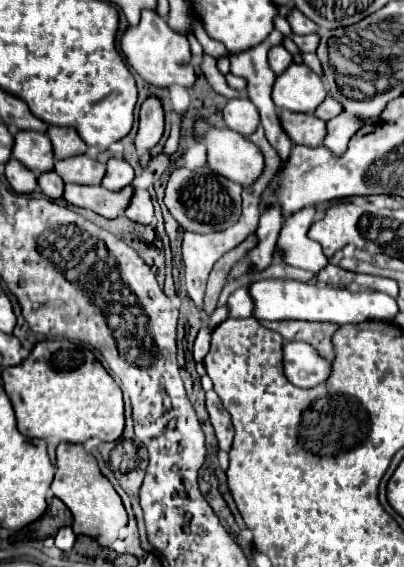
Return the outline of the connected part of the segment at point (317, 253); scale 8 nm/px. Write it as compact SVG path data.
M306 207L304 211L290 215L280 231L276 247L282 251L282 261L286 265L318 273L322 267L328 265L328 259L322 253L322 247L308 237L312 217L314 207Z

